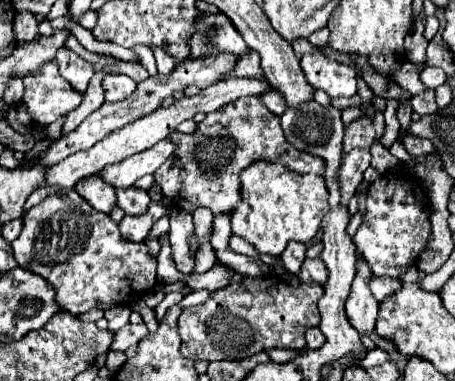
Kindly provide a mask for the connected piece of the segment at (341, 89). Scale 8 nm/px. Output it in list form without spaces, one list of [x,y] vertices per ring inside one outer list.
[[[321,51],[305,53],[301,67],[315,89],[323,89],[329,97],[353,97],[357,93],[357,73],[349,65],[329,59]]]

